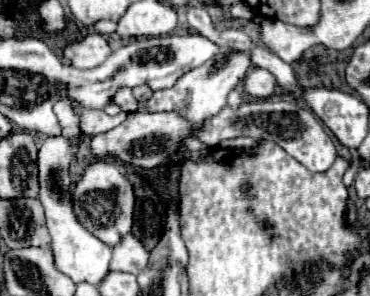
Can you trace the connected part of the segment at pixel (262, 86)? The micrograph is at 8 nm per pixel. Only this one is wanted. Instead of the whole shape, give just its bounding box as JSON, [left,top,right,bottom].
[244,67,276,99]

